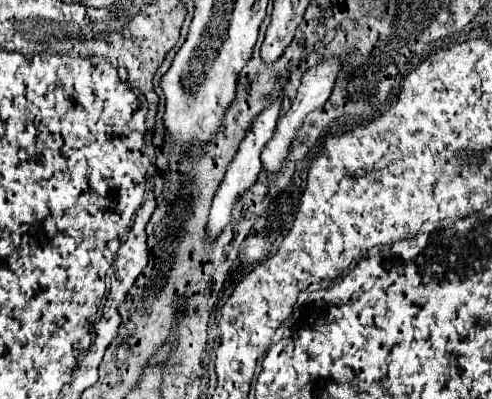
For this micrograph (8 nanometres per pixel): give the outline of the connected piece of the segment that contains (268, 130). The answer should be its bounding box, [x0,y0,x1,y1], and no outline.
[207,98,283,240]

